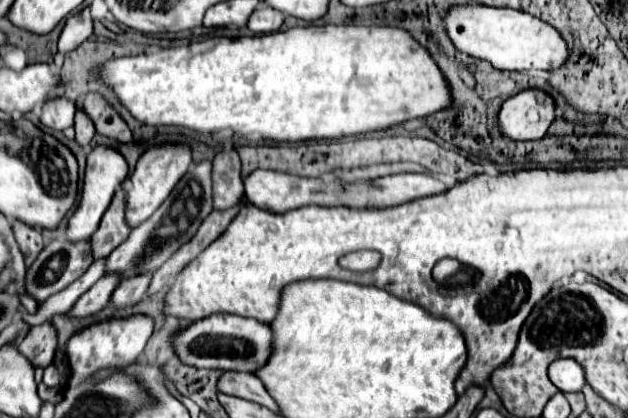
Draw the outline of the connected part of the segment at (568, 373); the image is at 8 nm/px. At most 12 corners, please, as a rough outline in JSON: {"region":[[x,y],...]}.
{"region":[[555,359],[549,379],[563,391],[581,391],[585,371],[575,359]]}

